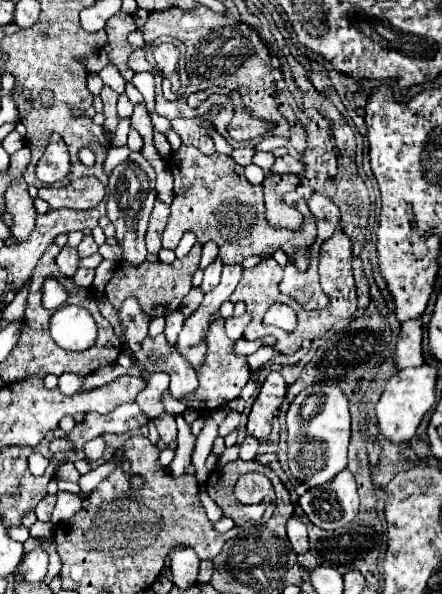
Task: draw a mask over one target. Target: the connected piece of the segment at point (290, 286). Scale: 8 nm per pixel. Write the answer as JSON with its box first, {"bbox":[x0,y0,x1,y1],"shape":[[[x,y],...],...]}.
{"bbox":[279,262,329,310],"shape":[[[287,262],[285,276],[279,284],[279,290],[283,294],[295,298],[295,302],[305,310],[321,310],[329,304],[329,298],[325,296],[323,288],[319,284],[317,266],[309,266],[303,272],[295,264]]]}

